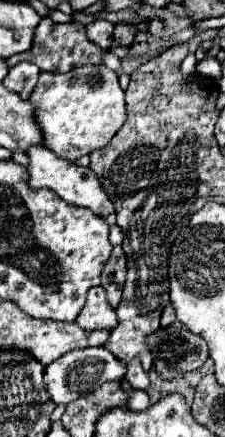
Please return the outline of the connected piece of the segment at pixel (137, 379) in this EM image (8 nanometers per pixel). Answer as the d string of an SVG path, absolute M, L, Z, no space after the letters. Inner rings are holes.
M132 360L132 362L128 364L126 380L130 382L132 388L138 388L138 390L148 390L148 386L150 386L150 378L148 378L148 374L142 370L142 366L140 366L138 360Z

